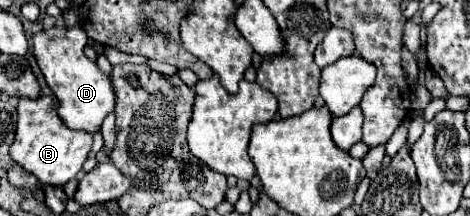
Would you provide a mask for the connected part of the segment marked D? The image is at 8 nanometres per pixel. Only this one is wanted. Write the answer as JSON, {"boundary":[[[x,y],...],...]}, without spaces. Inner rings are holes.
{"boundary":[[[79,25],[73,29],[53,27],[33,35],[33,55],[37,59],[37,65],[41,67],[41,73],[45,75],[47,85],[59,101],[59,117],[69,129],[95,135],[101,131],[105,117],[115,111],[115,95],[109,77],[99,71],[95,61],[85,57],[85,45],[87,35]]]}

